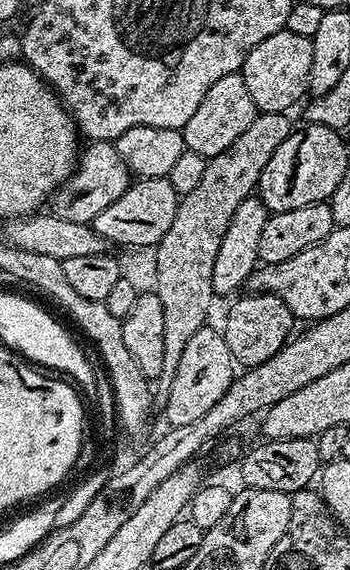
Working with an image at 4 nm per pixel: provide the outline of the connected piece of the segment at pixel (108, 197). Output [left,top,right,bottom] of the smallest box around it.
[51,141,131,225]

